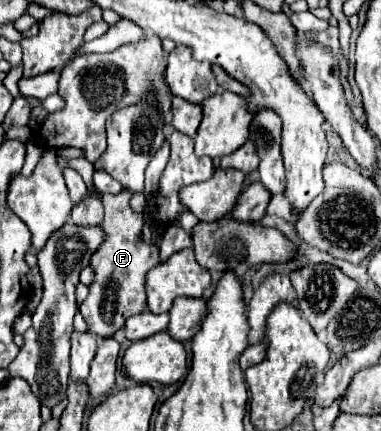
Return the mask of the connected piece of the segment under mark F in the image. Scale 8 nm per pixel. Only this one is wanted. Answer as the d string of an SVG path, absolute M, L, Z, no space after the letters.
M124 190L116 196L104 194L104 222L102 228L106 232L104 244L92 256L90 266L96 270L94 282L90 284L88 298L80 304L80 314L84 316L88 330L94 332L100 340L114 336L120 328L124 328L126 318L142 314L146 308L146 294L144 294L144 278L150 268L160 264L158 248L152 244L138 242L138 234L142 230L142 214L130 210L130 190Z

